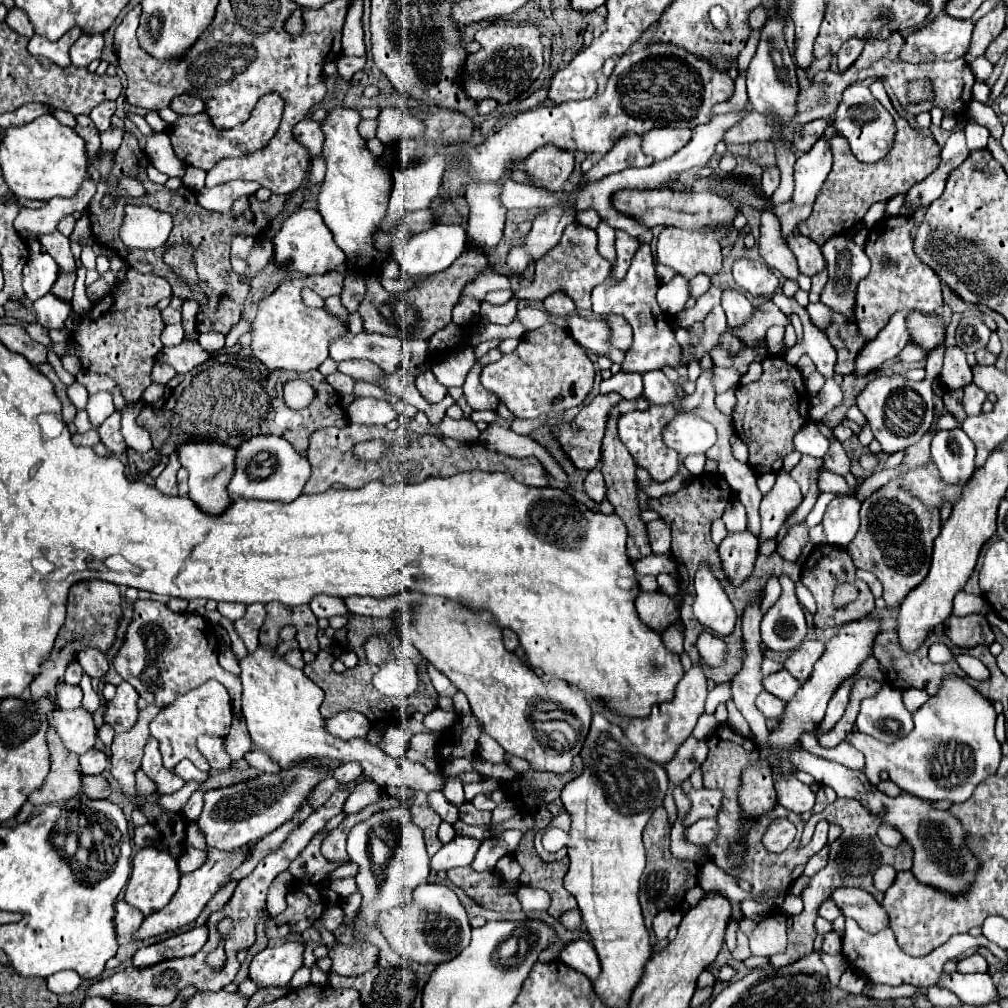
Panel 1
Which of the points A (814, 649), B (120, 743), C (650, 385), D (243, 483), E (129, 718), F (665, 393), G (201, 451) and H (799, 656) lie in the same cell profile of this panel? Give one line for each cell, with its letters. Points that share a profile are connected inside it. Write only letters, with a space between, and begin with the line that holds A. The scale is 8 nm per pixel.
A H
B
C F
D
E
G

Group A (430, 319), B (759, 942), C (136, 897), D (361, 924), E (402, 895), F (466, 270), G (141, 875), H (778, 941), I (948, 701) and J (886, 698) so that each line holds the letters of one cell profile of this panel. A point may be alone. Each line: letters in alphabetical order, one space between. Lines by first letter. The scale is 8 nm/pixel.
A F
B H
C G
D E
I
J

